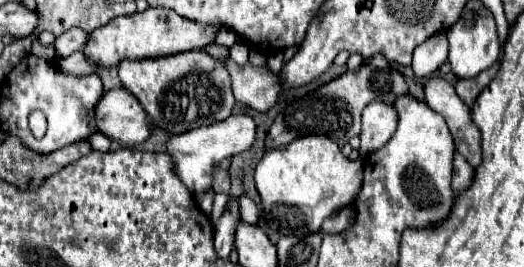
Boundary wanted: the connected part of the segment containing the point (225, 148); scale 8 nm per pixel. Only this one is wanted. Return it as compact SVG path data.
M240 113L240 115L230 115L228 119L220 121L220 123L212 123L208 127L200 127L200 129L192 129L188 133L176 135L168 141L166 153L170 153L174 157L176 163L176 173L178 177L184 181L184 185L194 193L200 195L202 191L210 189L212 185L212 169L216 163L220 163L226 157L232 157L236 153L242 153L246 149L252 147L256 137L256 123L250 115Z

